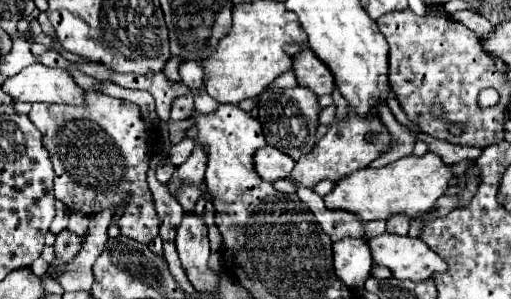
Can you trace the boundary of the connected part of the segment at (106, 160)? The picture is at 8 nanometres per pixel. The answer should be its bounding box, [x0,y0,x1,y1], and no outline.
[28,89,160,245]

